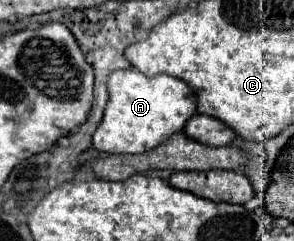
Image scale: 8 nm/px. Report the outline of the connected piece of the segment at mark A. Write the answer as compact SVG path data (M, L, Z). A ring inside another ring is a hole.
M129 67L113 71L107 79L107 105L103 119L95 129L91 143L103 153L143 153L157 147L169 135L179 133L185 121L195 113L195 95L187 83L171 75L147 77Z

